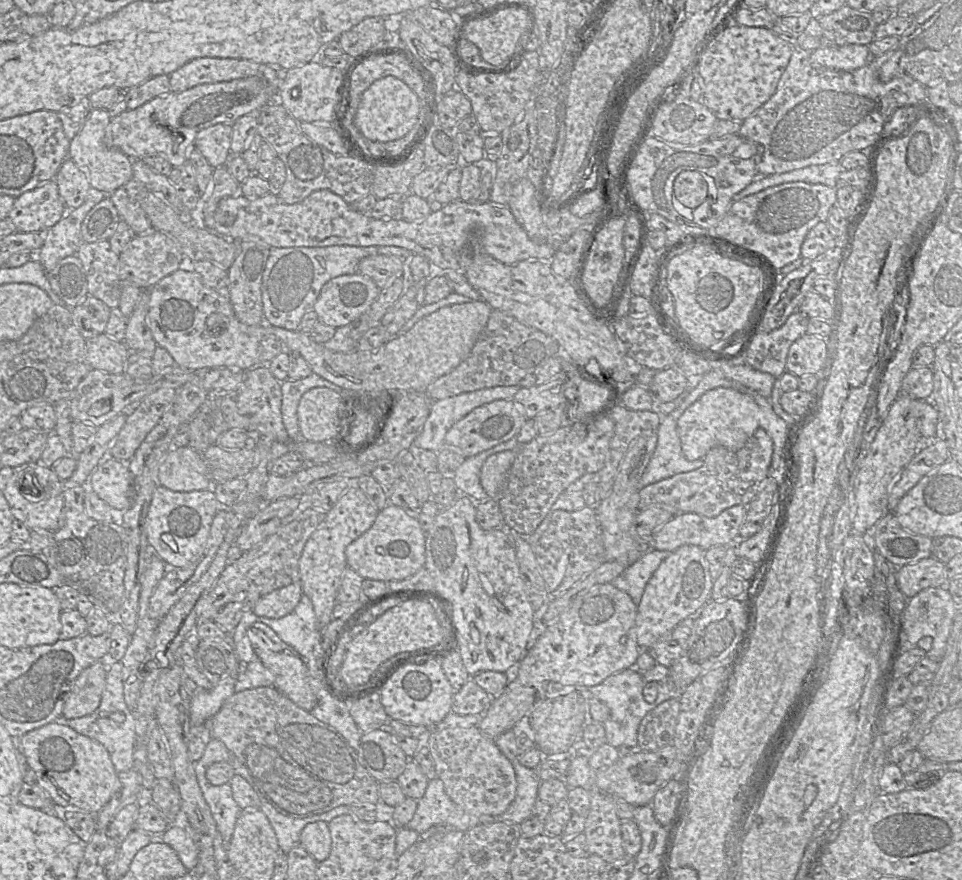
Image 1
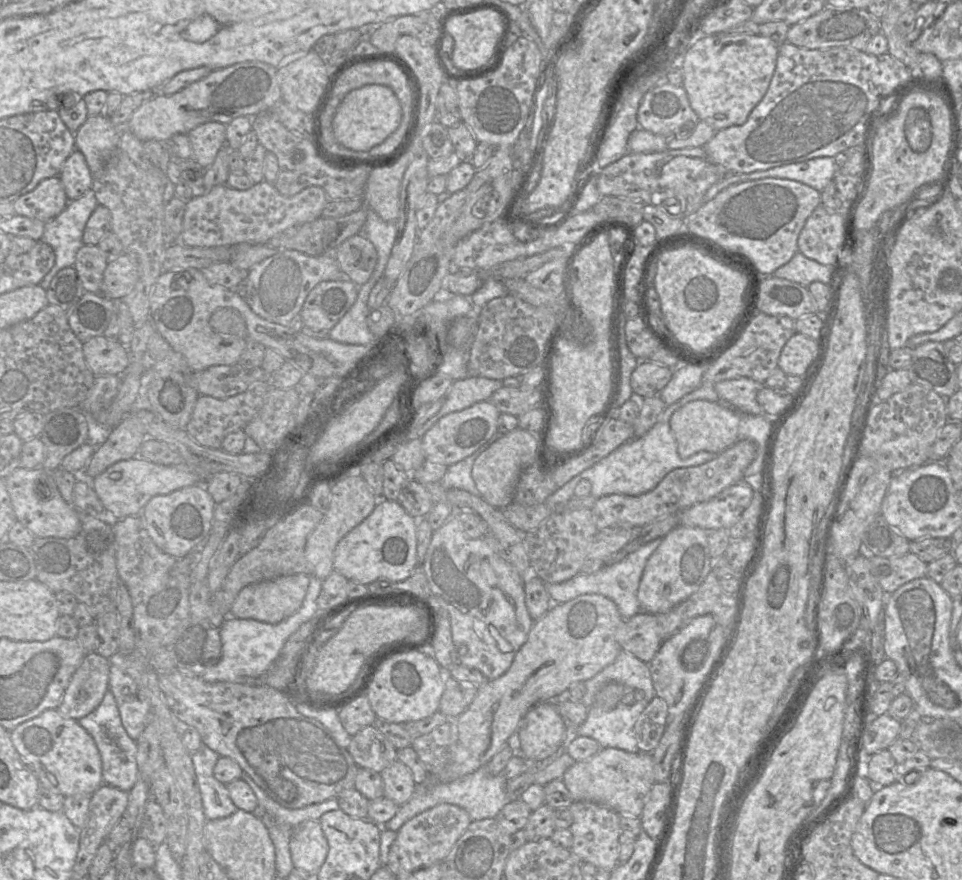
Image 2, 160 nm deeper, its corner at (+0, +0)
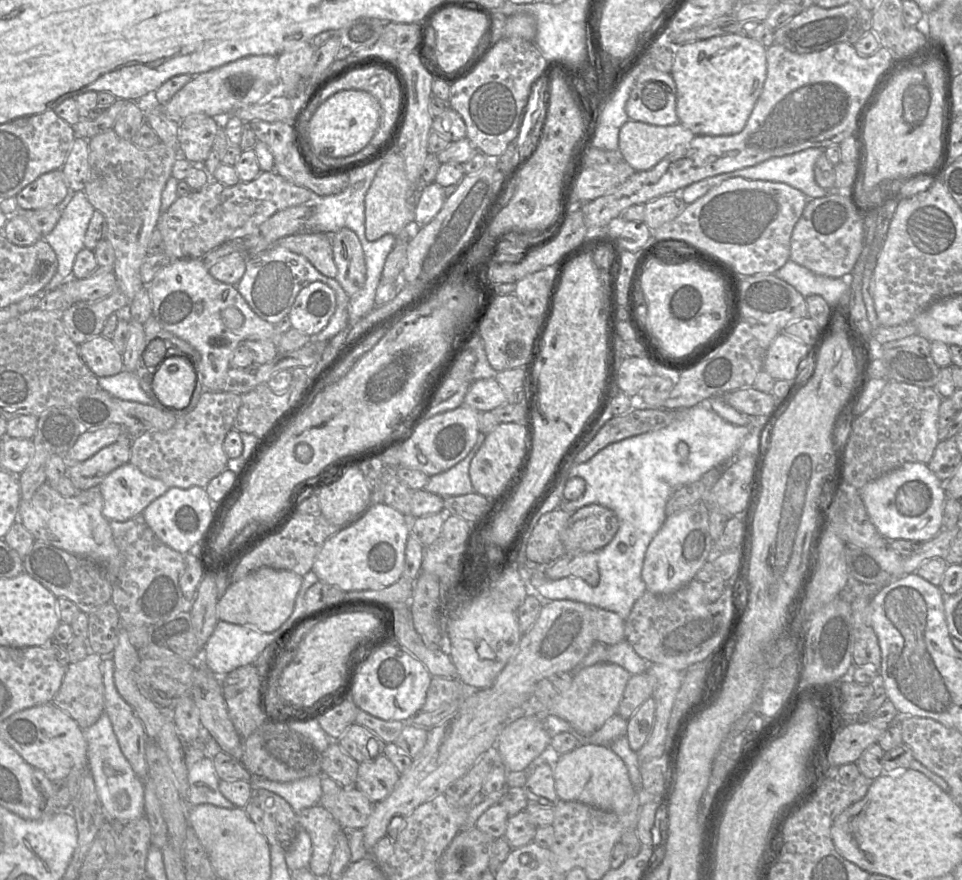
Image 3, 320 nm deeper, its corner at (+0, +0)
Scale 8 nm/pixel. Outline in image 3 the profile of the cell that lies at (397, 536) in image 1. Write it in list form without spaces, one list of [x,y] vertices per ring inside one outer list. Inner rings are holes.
[[[385,503],[371,504],[363,514],[324,542],[311,570],[319,581],[345,592],[390,586],[403,574],[409,521]]]

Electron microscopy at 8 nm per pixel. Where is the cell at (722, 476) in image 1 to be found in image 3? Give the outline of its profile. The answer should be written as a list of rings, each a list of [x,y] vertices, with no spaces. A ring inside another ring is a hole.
[[[590,504],[583,506],[576,510],[570,515],[566,528],[562,531],[560,535],[560,540],[564,547],[564,554],[557,559],[563,557],[568,553],[580,553],[580,552],[593,552],[601,550],[605,545],[607,545],[615,536],[619,528],[619,521],[615,513],[599,504]]]

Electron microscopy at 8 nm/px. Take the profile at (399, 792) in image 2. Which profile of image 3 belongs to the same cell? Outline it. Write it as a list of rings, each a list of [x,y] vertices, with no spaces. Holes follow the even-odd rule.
[[[385,756],[359,763],[355,787],[372,803],[385,799],[395,788],[401,773]]]

